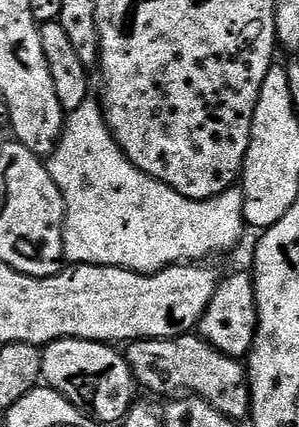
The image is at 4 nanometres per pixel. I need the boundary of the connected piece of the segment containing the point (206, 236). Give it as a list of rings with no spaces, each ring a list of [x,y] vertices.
[[[98,101],[83,102],[81,108],[66,115],[63,133],[45,165],[67,209],[67,215],[63,218],[63,257],[71,264],[116,266],[138,274],[156,274],[167,266],[191,264],[206,259],[203,258],[206,254],[231,250],[245,231],[242,189],[226,190],[216,198],[186,198],[164,182],[141,172],[123,155],[115,142],[115,137],[103,119],[103,107]]]

